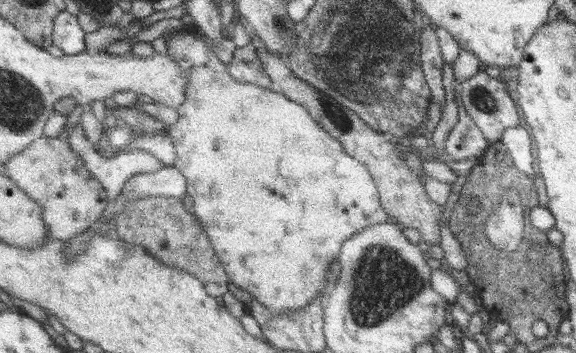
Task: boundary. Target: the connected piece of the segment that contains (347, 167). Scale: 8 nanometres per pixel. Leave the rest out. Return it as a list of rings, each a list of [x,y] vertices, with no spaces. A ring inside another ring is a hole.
[[[183,32],[167,35],[168,51],[177,60],[193,62],[193,75],[189,79],[187,101],[178,107],[181,112],[179,123],[170,127],[169,133],[177,145],[179,159],[175,163],[180,171],[189,179],[188,194],[195,200],[195,215],[198,217],[204,231],[209,235],[217,253],[228,268],[232,281],[242,289],[248,290],[253,297],[259,298],[266,307],[284,315],[287,311],[305,311],[309,303],[315,302],[317,297],[325,297],[327,286],[327,265],[333,257],[337,257],[341,243],[373,224],[390,221],[387,213],[380,205],[380,198],[374,180],[371,178],[365,164],[353,159],[343,144],[330,132],[325,131],[316,122],[308,110],[300,103],[290,100],[278,88],[266,88],[253,83],[241,83],[229,71],[229,64],[223,63],[217,53],[213,51],[209,41],[198,39],[192,34]]]

